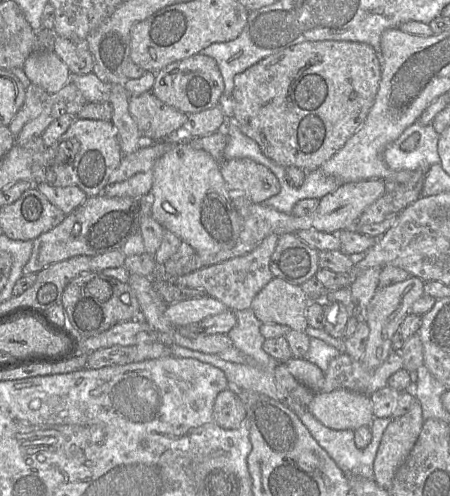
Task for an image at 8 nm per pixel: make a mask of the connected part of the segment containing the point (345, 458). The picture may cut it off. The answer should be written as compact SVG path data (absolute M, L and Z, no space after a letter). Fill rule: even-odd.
M288 403L286 406L299 417L302 423L309 430L312 437L328 453L328 455L347 476L359 476L365 479L374 480L374 460L383 433L392 421L392 417L374 418L369 426L372 433L372 440L366 448L359 449L355 444L354 430L330 429L319 422L307 409L303 408L301 405L297 403Z

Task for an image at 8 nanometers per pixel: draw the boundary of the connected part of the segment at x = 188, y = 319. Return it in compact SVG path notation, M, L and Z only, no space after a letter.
M205 295L168 305L165 317L175 326L187 326L227 309L227 306L216 298Z

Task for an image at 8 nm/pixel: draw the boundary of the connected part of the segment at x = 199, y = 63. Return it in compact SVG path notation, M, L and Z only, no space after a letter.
M197 53L155 72L155 82L151 92L163 103L188 115L218 105L224 93L224 80L215 59Z

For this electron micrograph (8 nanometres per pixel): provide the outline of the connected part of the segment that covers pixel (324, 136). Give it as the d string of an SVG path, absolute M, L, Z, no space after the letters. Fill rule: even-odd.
M305 41L261 59L245 71L234 76L232 91L235 100L233 119L243 134L253 139L265 156L283 166L295 166L302 170L318 170L327 160L337 153L360 128L374 104L381 80L382 67L380 56L366 43L352 41Z

